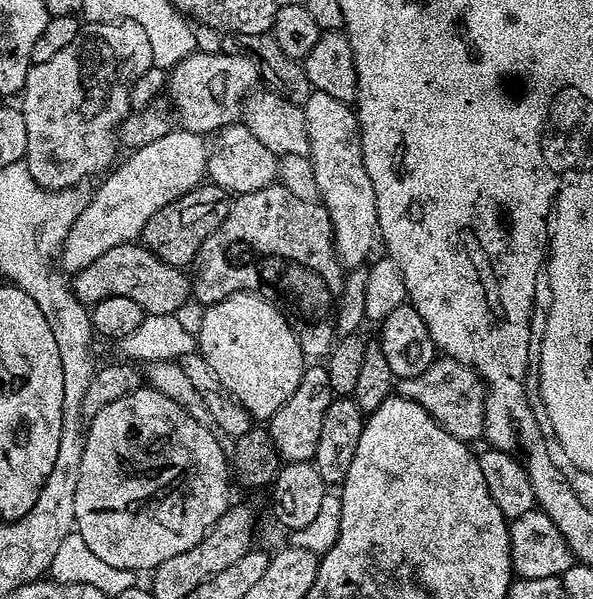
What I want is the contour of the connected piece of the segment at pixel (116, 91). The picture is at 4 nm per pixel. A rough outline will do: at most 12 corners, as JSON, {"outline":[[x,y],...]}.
{"outline":[[133,21],[85,24],[28,68],[34,183],[68,191],[117,160],[153,68]]}

